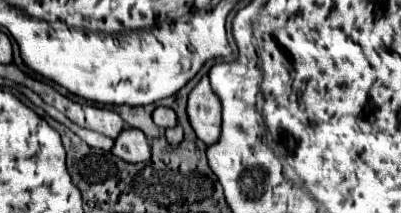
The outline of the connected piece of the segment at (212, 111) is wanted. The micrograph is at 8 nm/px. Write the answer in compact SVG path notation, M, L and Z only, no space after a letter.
M206 75L190 91L186 113L188 113L188 121L190 121L192 129L196 131L198 139L202 139L206 145L212 145L214 141L218 141L220 101L218 101L218 97L214 97L214 91L210 89Z

